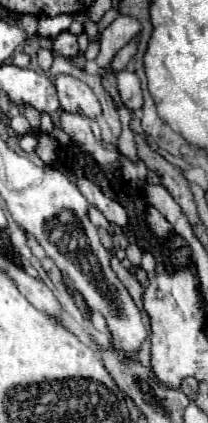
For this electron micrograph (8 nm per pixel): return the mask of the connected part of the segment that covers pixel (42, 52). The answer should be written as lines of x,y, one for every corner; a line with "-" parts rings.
39,48
39,52
37,52
37,64
39,64
45,72
51,68
53,58
55,58
55,54
53,54
51,48

